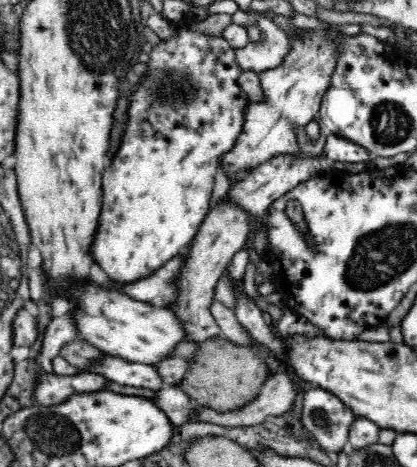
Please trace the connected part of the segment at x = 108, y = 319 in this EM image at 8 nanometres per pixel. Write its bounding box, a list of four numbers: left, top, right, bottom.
[53,278,186,366]

